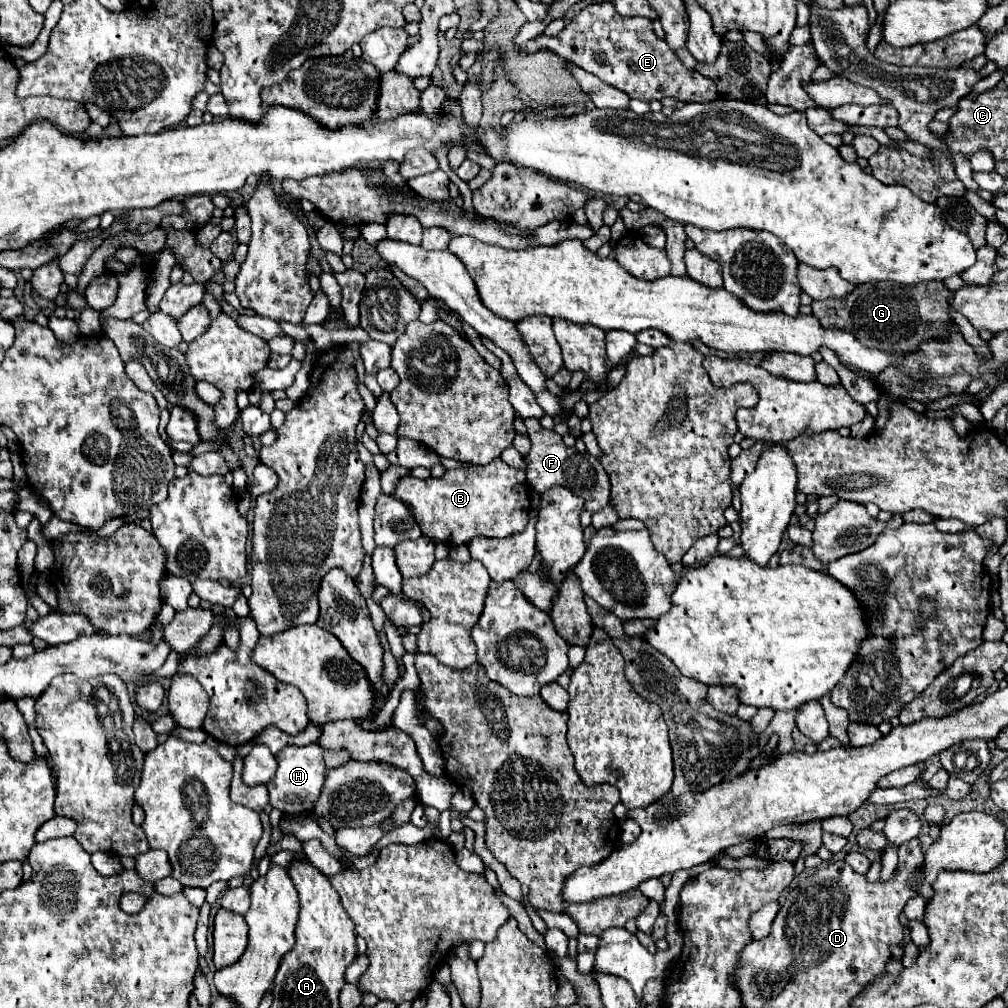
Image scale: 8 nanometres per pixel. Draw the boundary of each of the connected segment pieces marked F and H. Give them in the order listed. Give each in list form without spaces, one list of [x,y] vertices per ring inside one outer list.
[[[526,418],[524,424],[528,428],[528,438],[532,440],[532,448],[524,456],[524,462],[526,462],[526,472],[528,472],[528,484],[534,488],[534,492],[542,494],[556,484],[566,486],[576,496],[582,496],[584,508],[588,512],[592,512],[592,514],[600,512],[608,504],[610,482],[608,482],[608,474],[600,466],[598,458],[590,456],[588,452],[578,452],[576,448],[564,446],[562,436],[558,436],[554,430],[542,428],[538,418]]]
[[[310,744],[304,748],[288,746],[276,754],[276,760],[278,760],[278,770],[276,770],[274,778],[266,784],[268,792],[270,792],[270,804],[286,816],[312,812],[314,800],[318,800],[318,796],[320,796],[320,788],[324,784],[324,774],[326,774],[322,748],[318,744]]]

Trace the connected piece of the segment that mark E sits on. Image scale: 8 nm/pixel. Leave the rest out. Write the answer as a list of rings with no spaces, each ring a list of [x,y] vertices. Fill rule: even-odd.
[[[610,2],[586,6],[566,24],[566,28],[558,36],[550,38],[542,34],[520,46],[520,52],[530,54],[540,48],[550,48],[564,60],[574,62],[576,66],[604,80],[606,84],[626,92],[630,98],[638,98],[644,102],[662,100],[664,96],[676,96],[678,100],[688,102],[712,102],[718,98],[714,82],[702,74],[688,70],[668,48],[668,44],[654,36],[650,20],[624,18],[614,10]]]

